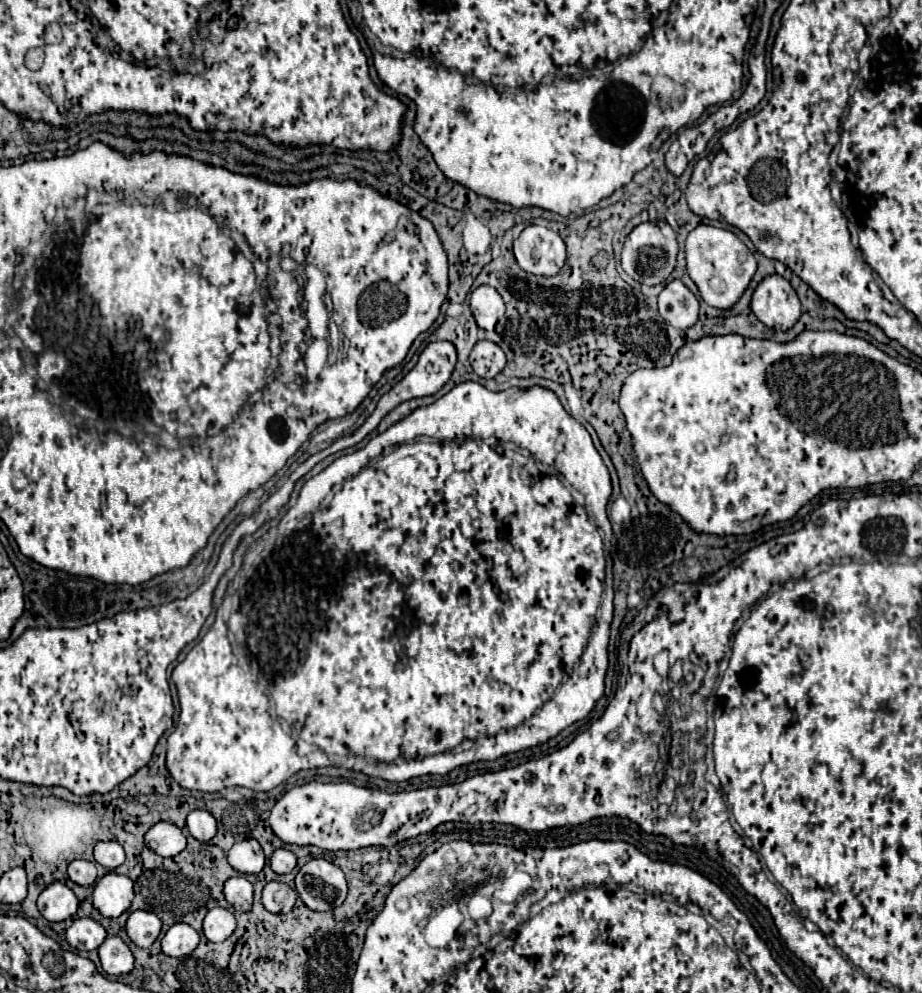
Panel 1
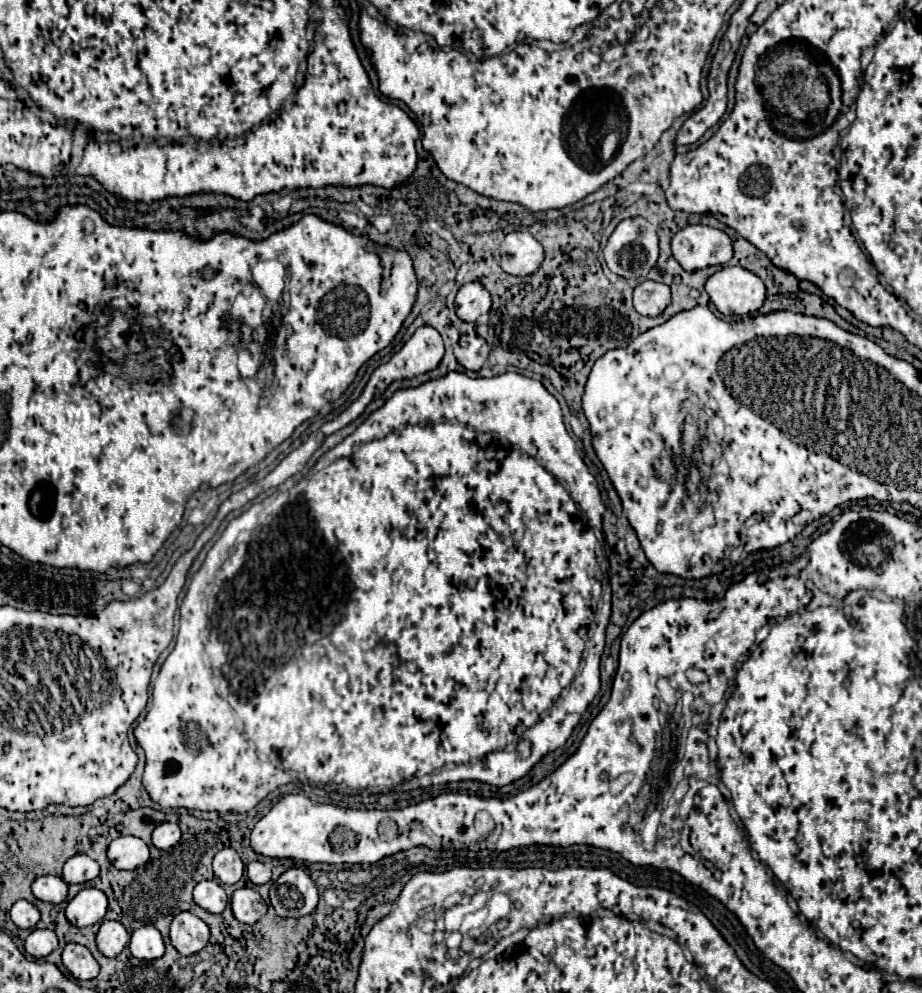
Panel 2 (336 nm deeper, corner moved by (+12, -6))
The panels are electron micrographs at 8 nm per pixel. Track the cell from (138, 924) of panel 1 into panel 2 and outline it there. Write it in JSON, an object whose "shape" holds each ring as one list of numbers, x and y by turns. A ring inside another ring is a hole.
{"shape":[[105,920,97,932,97,948,103,956,115,958,129,944,129,934,121,922]]}

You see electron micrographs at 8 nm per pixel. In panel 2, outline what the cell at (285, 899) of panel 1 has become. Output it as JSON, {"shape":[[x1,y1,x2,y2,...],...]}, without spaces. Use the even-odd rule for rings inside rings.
{"shape":[[251,888,235,890,231,898,231,908,235,918,243,924,255,924,259,918,267,914,265,900,259,896,257,890,251,890]]}

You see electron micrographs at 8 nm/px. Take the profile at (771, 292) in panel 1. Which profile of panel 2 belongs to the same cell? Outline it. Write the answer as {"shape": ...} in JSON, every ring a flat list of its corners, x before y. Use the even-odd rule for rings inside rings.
{"shape":[[729,266,713,274,705,284,711,302,725,316,753,314,765,304,765,282,741,266]]}

